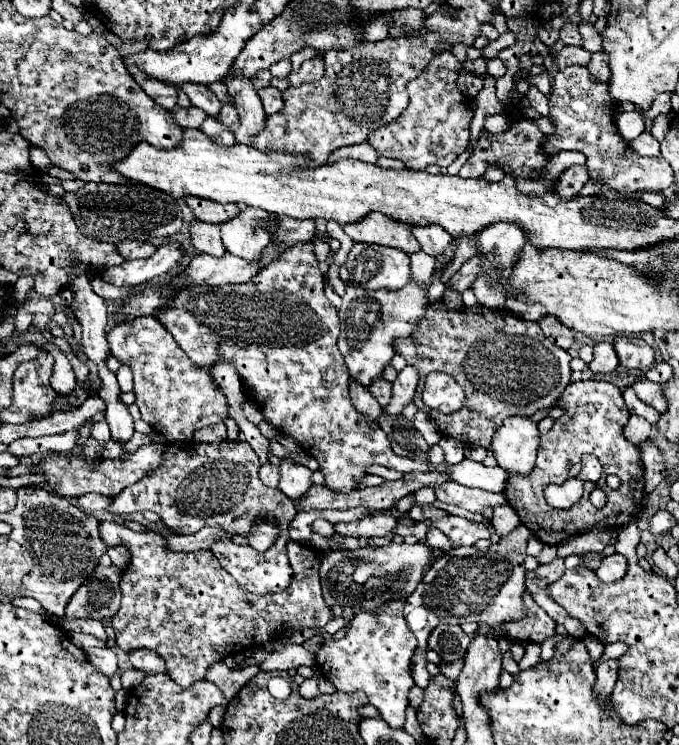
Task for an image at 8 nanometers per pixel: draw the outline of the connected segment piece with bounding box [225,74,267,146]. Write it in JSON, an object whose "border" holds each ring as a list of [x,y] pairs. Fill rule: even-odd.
{"border":[[[239,74],[233,76],[229,82],[225,82],[229,88],[229,94],[235,98],[235,106],[239,112],[239,130],[235,132],[235,140],[247,146],[253,146],[253,136],[259,134],[265,128],[265,112],[263,112],[263,104],[257,96],[257,92],[253,90],[251,80],[241,78]]]}

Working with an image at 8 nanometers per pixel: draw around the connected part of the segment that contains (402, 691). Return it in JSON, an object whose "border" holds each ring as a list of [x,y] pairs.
{"border":[[[404,599],[389,600],[375,612],[357,610],[347,634],[339,640],[327,638],[317,652],[317,666],[321,674],[345,694],[365,692],[371,706],[375,706],[381,718],[391,728],[403,728],[405,708],[409,704],[407,694],[415,686],[411,678],[411,656],[417,648],[417,640],[405,623]]]}

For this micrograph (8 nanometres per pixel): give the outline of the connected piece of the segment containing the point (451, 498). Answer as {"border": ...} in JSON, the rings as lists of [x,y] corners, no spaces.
{"border":[[[445,482],[445,484],[437,486],[435,494],[437,494],[437,500],[441,500],[441,504],[453,504],[453,506],[465,508],[469,512],[483,512],[487,506],[495,508],[495,506],[507,502],[503,494],[485,492],[479,488],[467,488],[467,486],[455,484],[455,482]]]}

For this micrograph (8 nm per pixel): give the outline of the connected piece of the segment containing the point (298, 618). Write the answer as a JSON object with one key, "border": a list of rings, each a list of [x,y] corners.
{"border":[[[101,520],[99,534],[107,546],[127,546],[131,552],[129,566],[121,576],[121,608],[113,616],[113,630],[117,634],[117,646],[125,652],[137,648],[155,650],[167,664],[167,674],[183,688],[189,688],[193,682],[205,680],[205,672],[213,662],[223,660],[231,652],[245,648],[261,648],[265,642],[281,638],[293,630],[325,626],[331,620],[331,610],[327,608],[321,596],[319,564],[321,558],[315,550],[303,548],[297,542],[289,542],[289,564],[293,568],[293,580],[283,592],[264,596],[249,594],[247,590],[235,584],[233,576],[223,570],[219,560],[209,550],[197,552],[171,552],[165,548],[165,538],[157,532],[133,532],[125,524],[115,520]]]}

